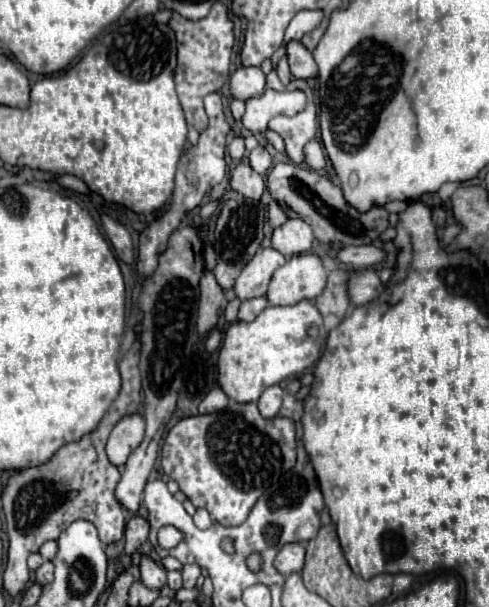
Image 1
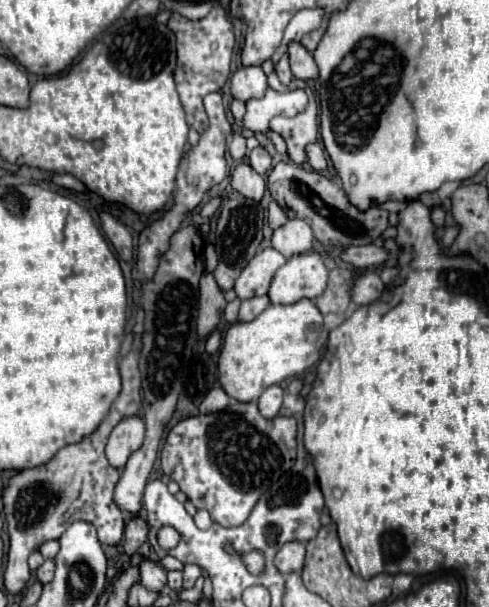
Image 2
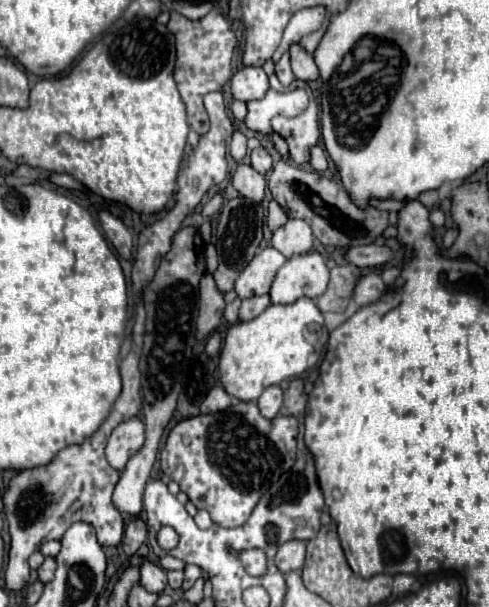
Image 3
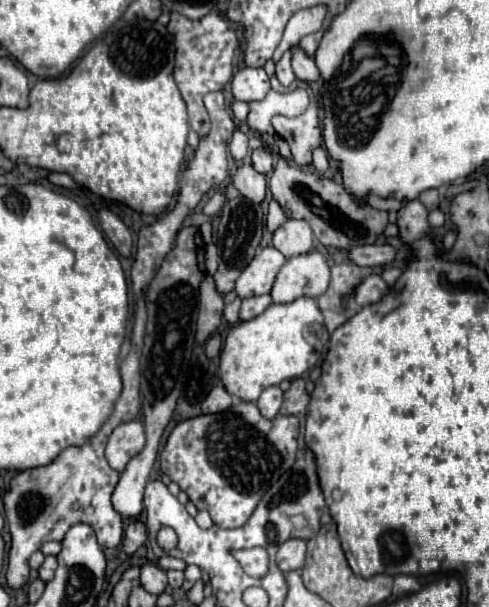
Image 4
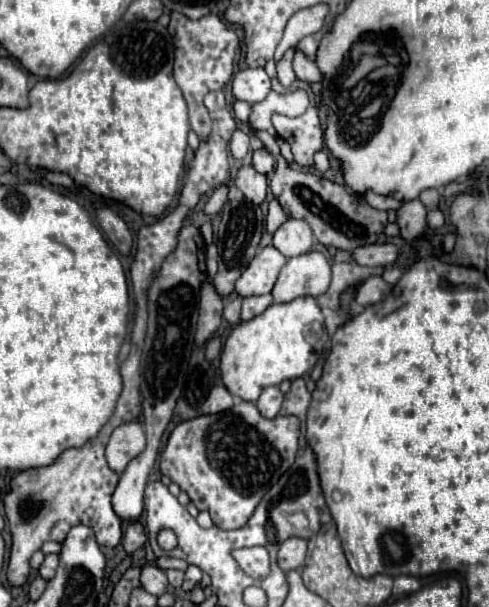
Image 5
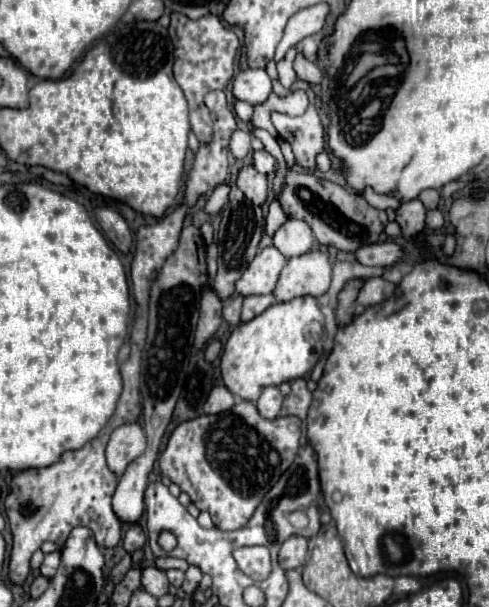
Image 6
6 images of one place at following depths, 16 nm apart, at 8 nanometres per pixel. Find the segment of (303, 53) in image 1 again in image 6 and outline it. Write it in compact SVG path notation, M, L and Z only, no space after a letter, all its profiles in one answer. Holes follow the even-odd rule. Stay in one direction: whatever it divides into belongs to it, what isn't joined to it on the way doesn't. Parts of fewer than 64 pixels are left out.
M302 54L296 56L294 60L294 70L298 74L300 80L306 80L308 84L320 84L322 82L322 72L316 64L312 64L310 60L306 60Z

